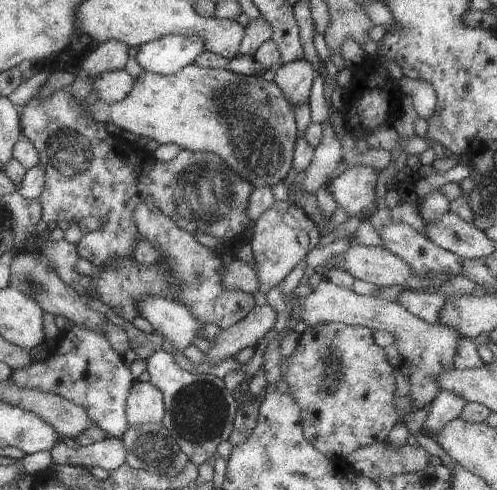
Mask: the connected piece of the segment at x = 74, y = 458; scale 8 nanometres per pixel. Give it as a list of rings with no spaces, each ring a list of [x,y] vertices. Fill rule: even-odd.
[[[122,438],[104,439],[80,448],[70,448],[60,440],[51,455],[59,465],[80,465],[88,469],[101,466],[111,473],[126,462],[126,449]]]

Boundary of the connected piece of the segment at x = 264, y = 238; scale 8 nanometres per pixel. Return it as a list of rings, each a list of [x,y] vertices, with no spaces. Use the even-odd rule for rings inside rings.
[[[275,201],[272,208],[269,208],[254,222],[252,232],[252,250],[258,276],[258,292],[267,294],[273,287],[282,282],[285,276],[305,256],[320,243],[320,230],[316,223],[296,203],[290,201]]]

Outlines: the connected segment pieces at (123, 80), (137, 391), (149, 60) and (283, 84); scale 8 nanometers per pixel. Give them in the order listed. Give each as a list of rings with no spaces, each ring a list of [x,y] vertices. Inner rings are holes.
[[[116,70],[102,72],[102,76],[98,78],[90,78],[88,80],[92,84],[93,90],[98,92],[98,98],[108,102],[118,102],[123,98],[126,98],[127,94],[130,94],[136,77],[128,74],[126,70]]]
[[[135,380],[126,398],[126,418],[129,424],[162,423],[165,412],[162,391],[150,382]]]
[[[167,34],[142,43],[135,58],[144,71],[166,76],[192,64],[204,51],[204,40],[200,36]]]
[[[293,60],[278,66],[273,81],[286,94],[292,106],[298,107],[310,102],[312,84],[318,75],[312,64],[302,60]]]

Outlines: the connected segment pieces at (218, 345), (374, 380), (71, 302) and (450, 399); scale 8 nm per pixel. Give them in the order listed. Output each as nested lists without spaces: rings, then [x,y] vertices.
[[[256,305],[240,322],[222,330],[214,338],[216,342],[205,353],[206,360],[221,363],[226,358],[233,358],[243,348],[256,347],[276,324],[276,315],[274,307]]]
[[[339,322],[309,325],[301,334],[296,350],[290,358],[283,358],[281,376],[288,384],[288,392],[298,403],[306,440],[318,452],[344,460],[357,448],[376,442],[385,442],[390,430],[400,422],[394,406],[394,367],[386,358],[384,347],[373,342],[373,330]]]
[[[28,250],[25,252],[19,252],[13,258],[10,264],[10,278],[8,286],[21,290],[24,294],[30,295],[30,298],[34,298],[40,308],[44,312],[51,312],[53,315],[62,315],[69,318],[74,325],[82,326],[84,328],[90,328],[90,330],[102,330],[106,334],[106,338],[110,341],[113,349],[118,354],[125,354],[130,348],[128,336],[126,336],[126,330],[122,326],[116,326],[112,324],[106,317],[96,310],[92,310],[88,306],[88,297],[78,294],[72,286],[68,286],[65,282],[60,280],[57,272],[48,268],[46,260],[37,254],[32,254]]]
[[[441,390],[428,406],[428,416],[423,424],[422,432],[430,435],[438,432],[442,426],[458,418],[467,401],[450,390]]]

